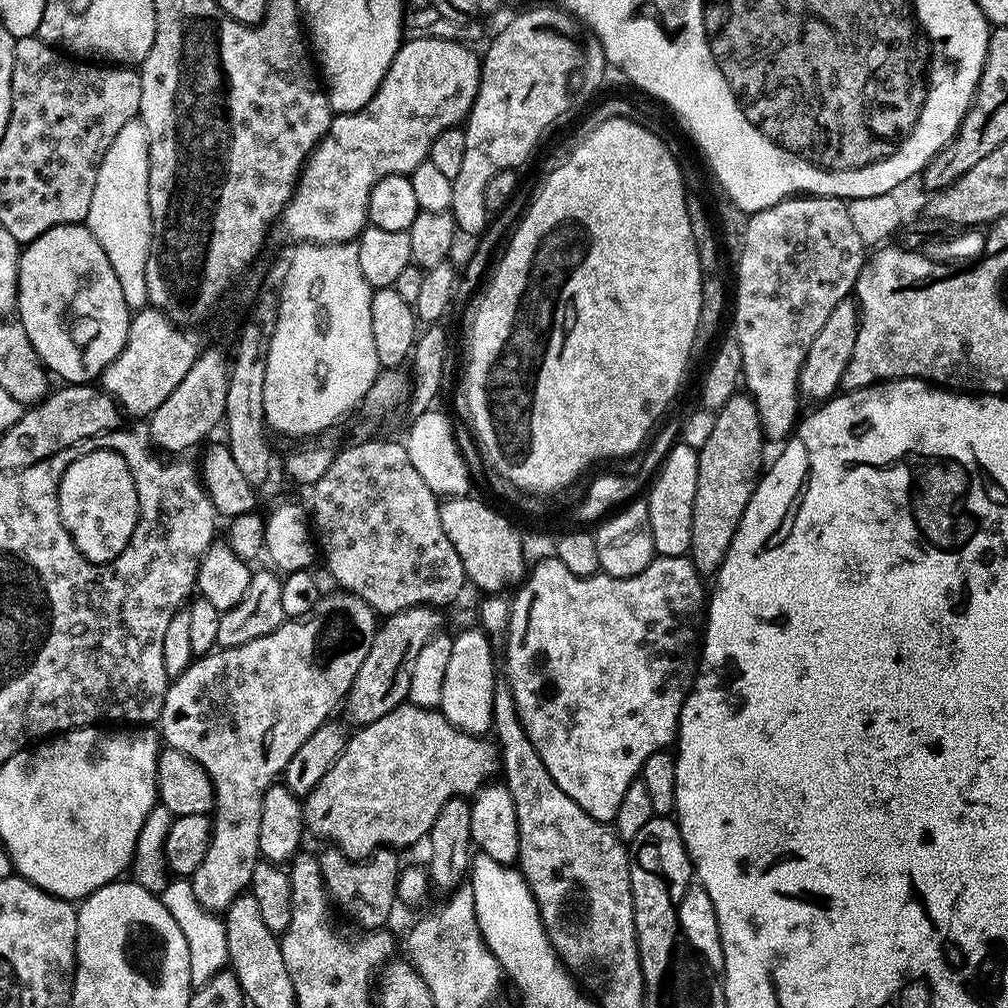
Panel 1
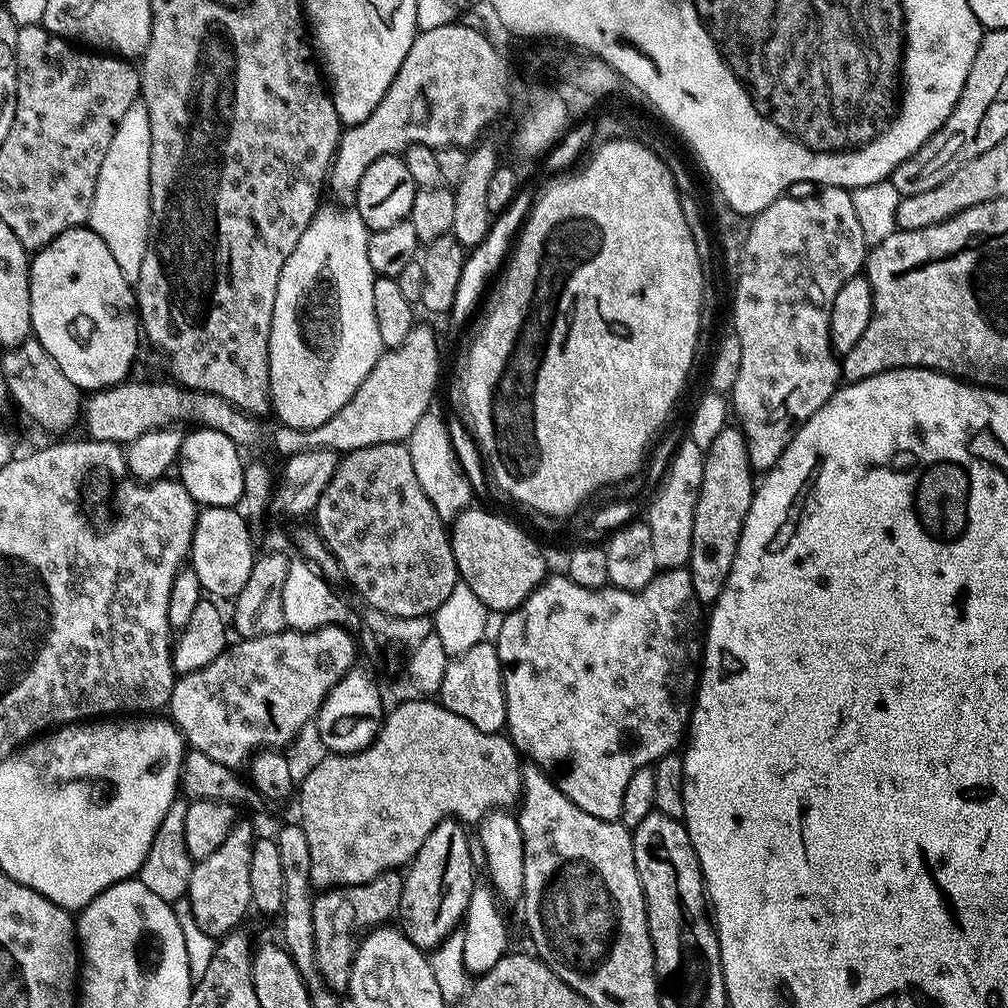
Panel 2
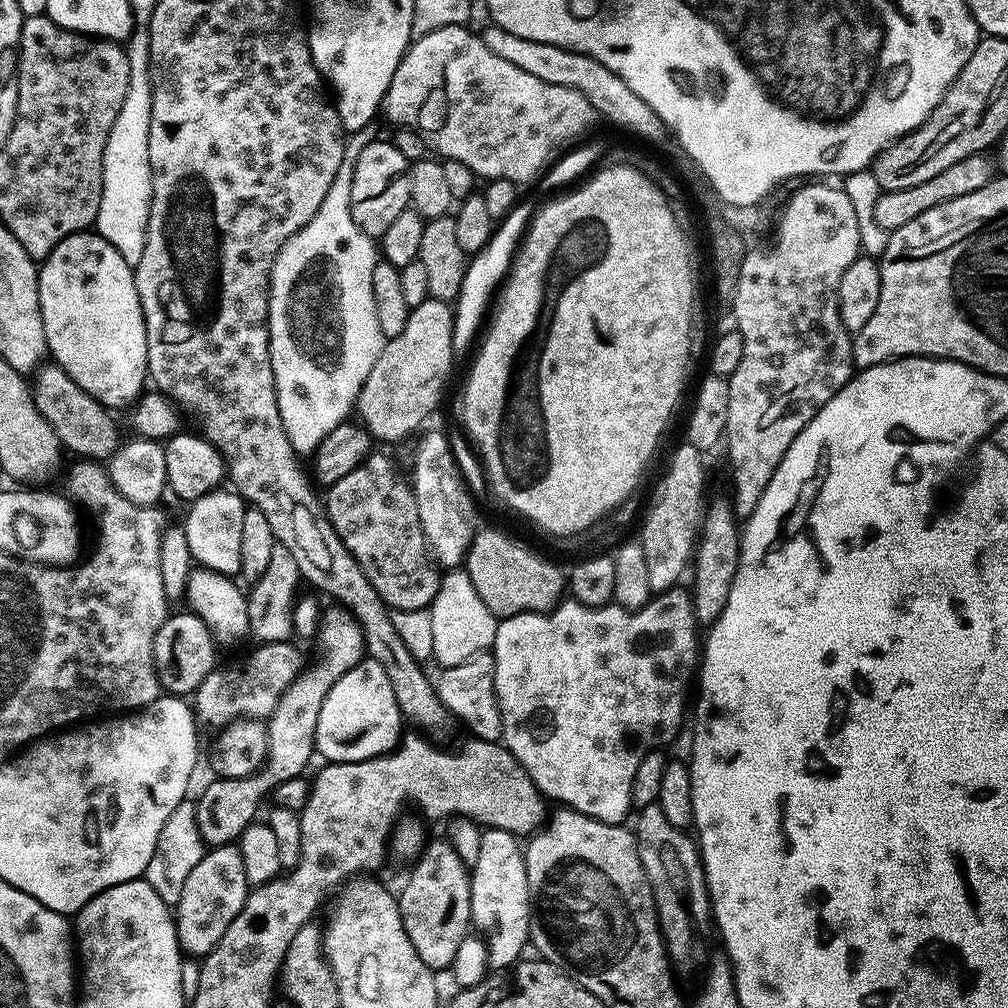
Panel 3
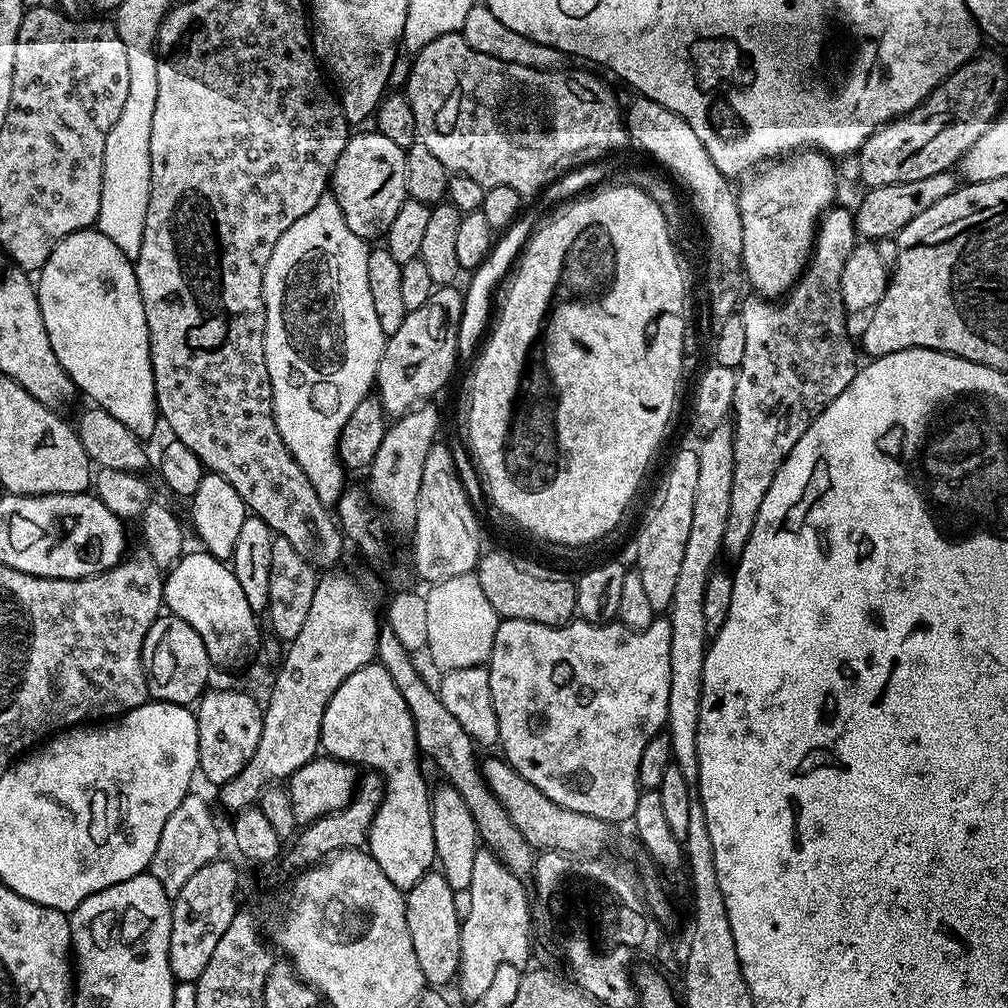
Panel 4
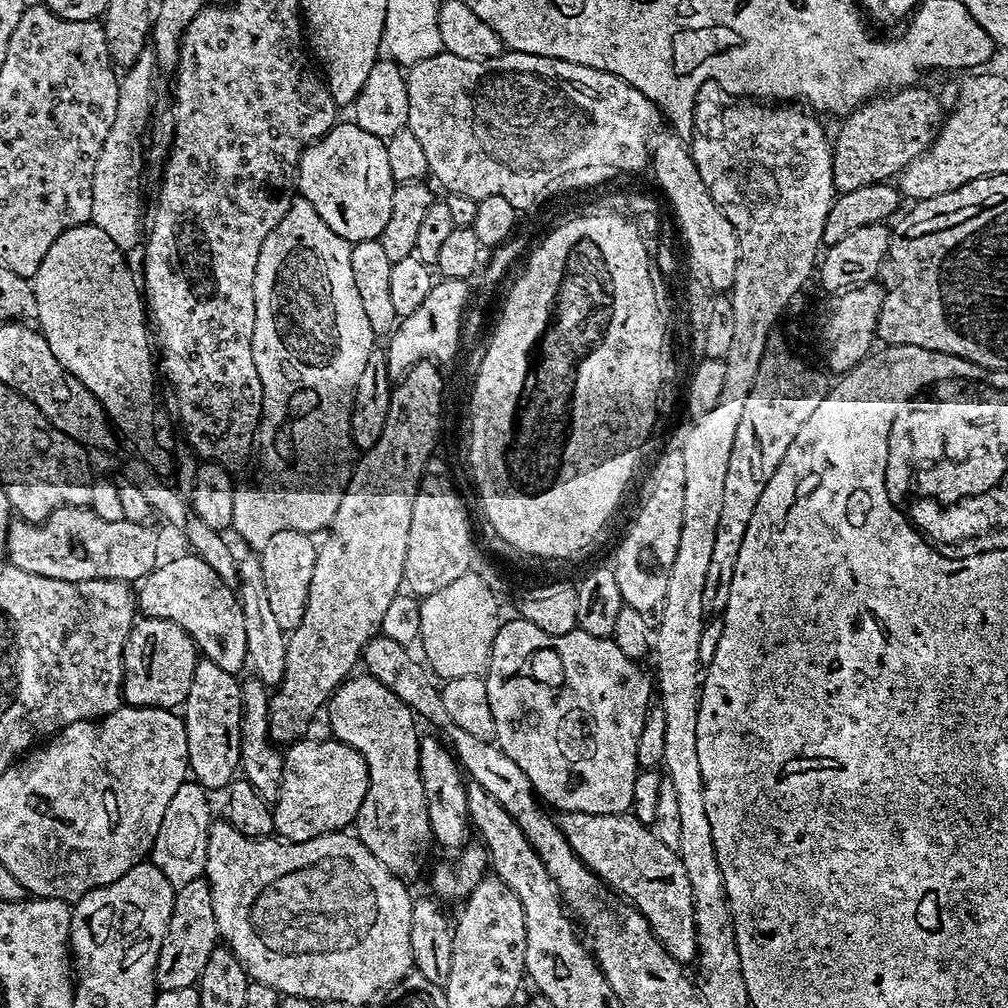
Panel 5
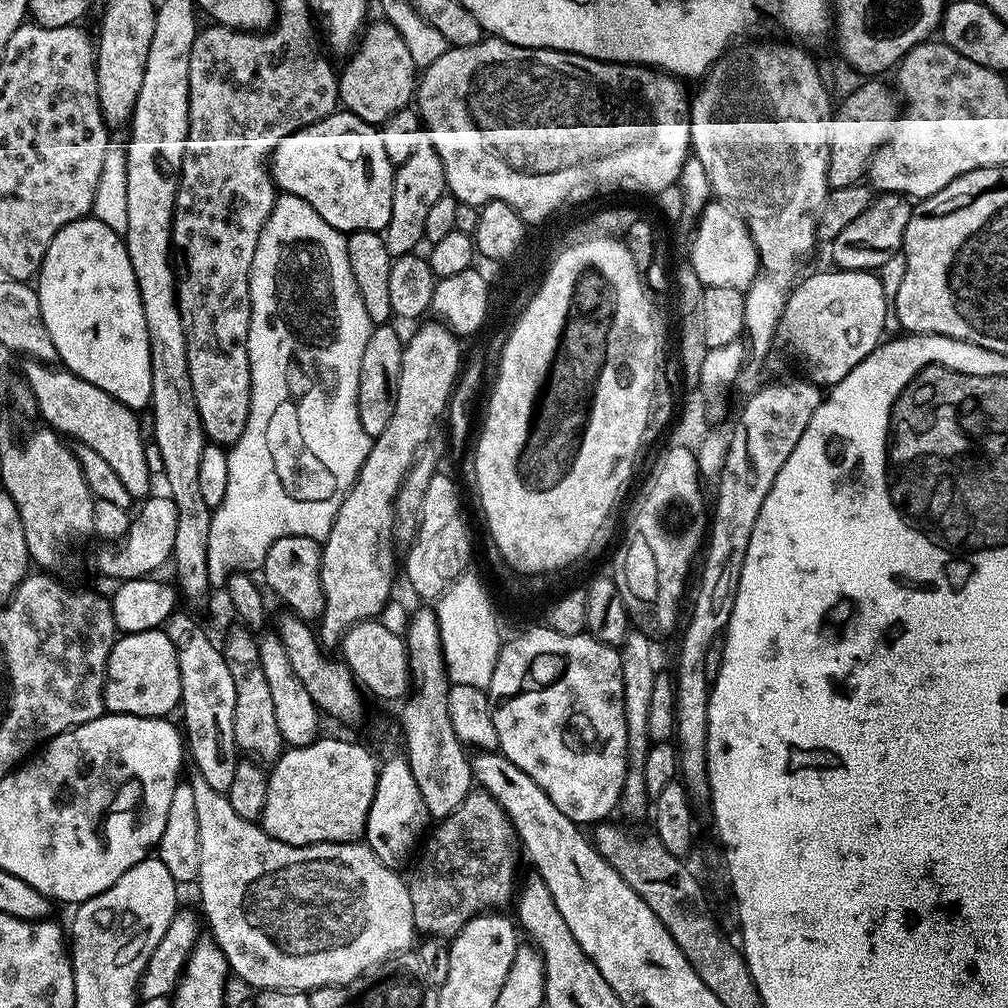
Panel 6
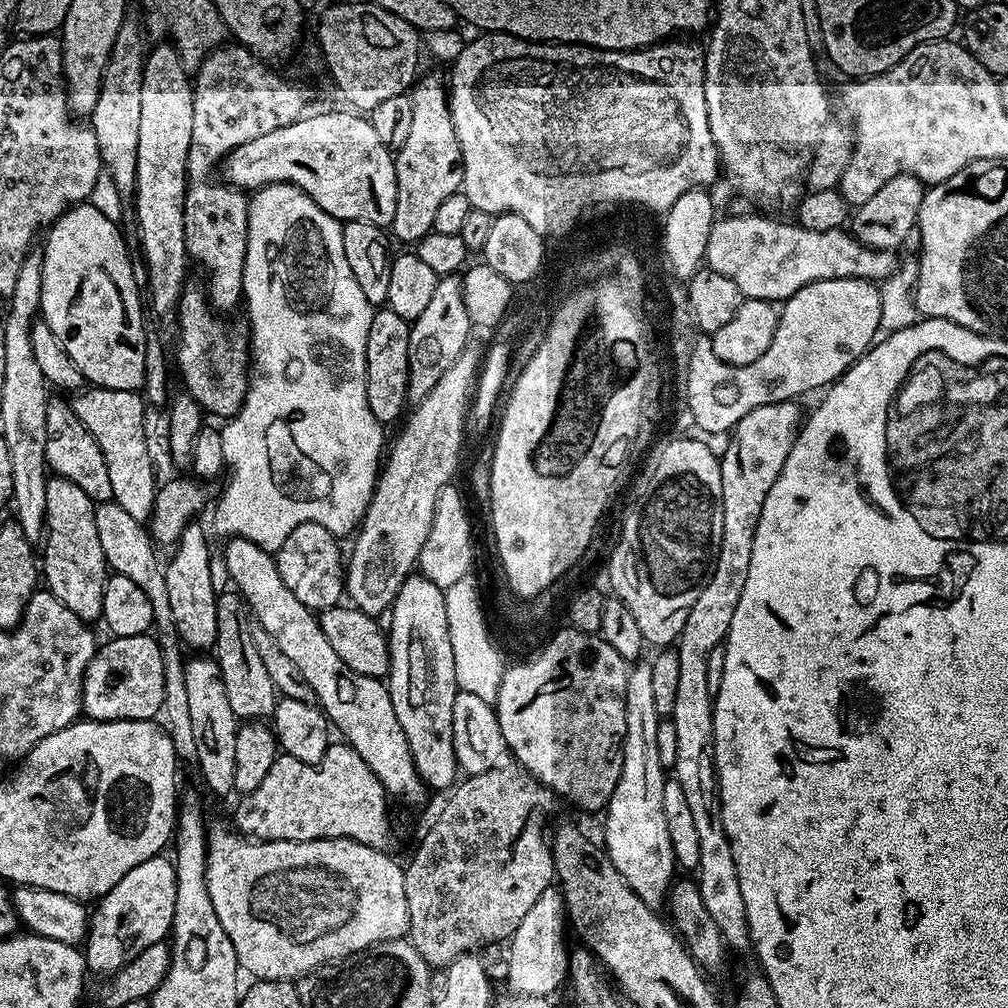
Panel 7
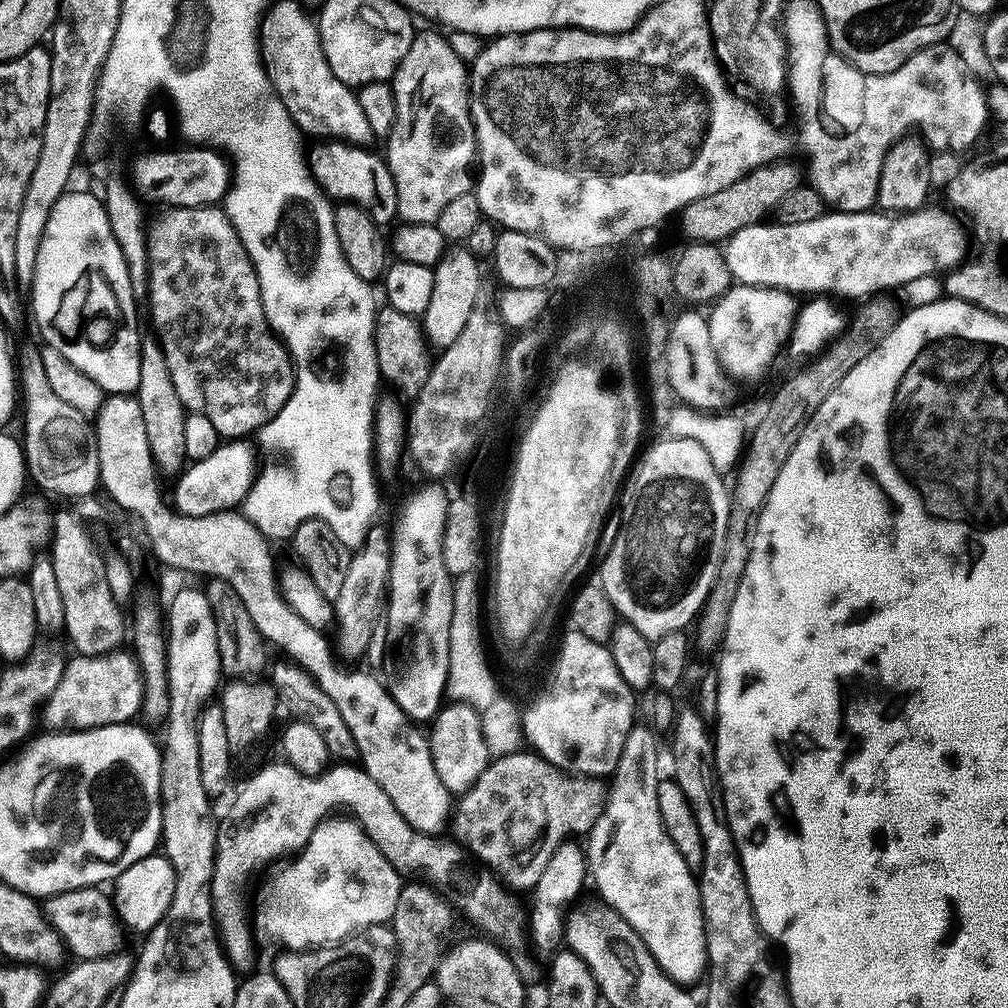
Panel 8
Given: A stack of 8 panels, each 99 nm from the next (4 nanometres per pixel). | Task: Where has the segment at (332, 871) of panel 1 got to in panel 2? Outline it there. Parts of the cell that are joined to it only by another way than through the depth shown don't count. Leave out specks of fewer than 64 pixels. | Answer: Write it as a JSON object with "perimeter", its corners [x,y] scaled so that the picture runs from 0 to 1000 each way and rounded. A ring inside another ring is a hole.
{"perimeter":[[[396,864],[381,865],[362,877],[342,877],[318,884],[310,895],[312,946],[316,971],[330,984],[344,985],[349,952],[353,948],[355,931],[386,916],[396,903],[401,869]]]}

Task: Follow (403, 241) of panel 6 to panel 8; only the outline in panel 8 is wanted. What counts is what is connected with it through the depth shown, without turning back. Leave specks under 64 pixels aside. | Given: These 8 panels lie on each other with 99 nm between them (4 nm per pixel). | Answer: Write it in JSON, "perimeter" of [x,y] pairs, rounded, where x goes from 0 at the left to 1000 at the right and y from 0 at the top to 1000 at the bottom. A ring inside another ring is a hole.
{"perimeter":[[[417,30],[387,82],[393,97],[393,124],[383,139],[383,162],[393,186],[393,213],[403,222],[432,222],[444,201],[470,187],[470,160],[474,152],[466,110],[466,67],[446,50],[443,35]]]}

